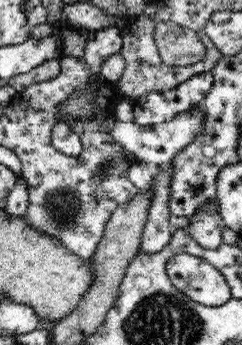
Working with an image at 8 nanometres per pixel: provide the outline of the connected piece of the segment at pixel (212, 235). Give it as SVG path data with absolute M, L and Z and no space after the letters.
M207 202L207 204L203 204L201 206L201 210L195 214L195 216L189 217L190 224L187 228L181 228L185 229L185 231L189 232L189 235L201 245L201 247L207 247L207 248L217 248L219 244L223 243L223 238L221 237L221 230L224 226L223 218L221 214L219 213L219 204L212 204L212 202Z

